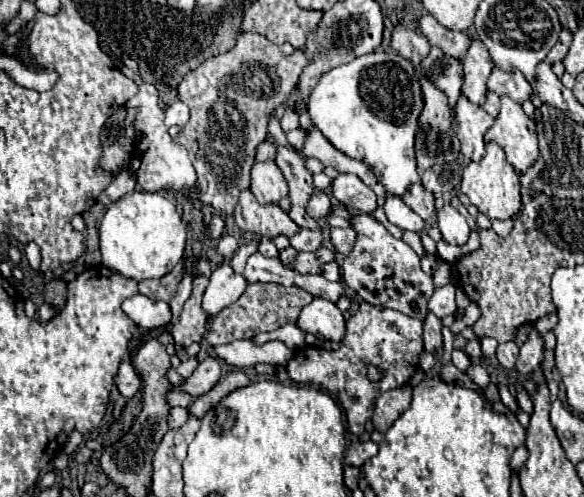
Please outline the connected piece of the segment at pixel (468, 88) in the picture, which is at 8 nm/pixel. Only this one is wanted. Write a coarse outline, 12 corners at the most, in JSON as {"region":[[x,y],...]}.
{"region":[[473,39],[461,59],[463,95],[483,105],[493,59],[483,41]]}

